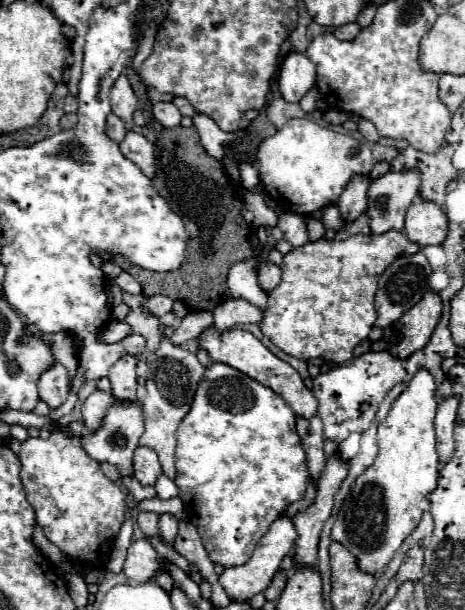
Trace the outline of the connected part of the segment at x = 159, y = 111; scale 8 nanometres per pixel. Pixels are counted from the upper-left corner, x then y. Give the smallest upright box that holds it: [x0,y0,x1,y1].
[154,103,182,127]

